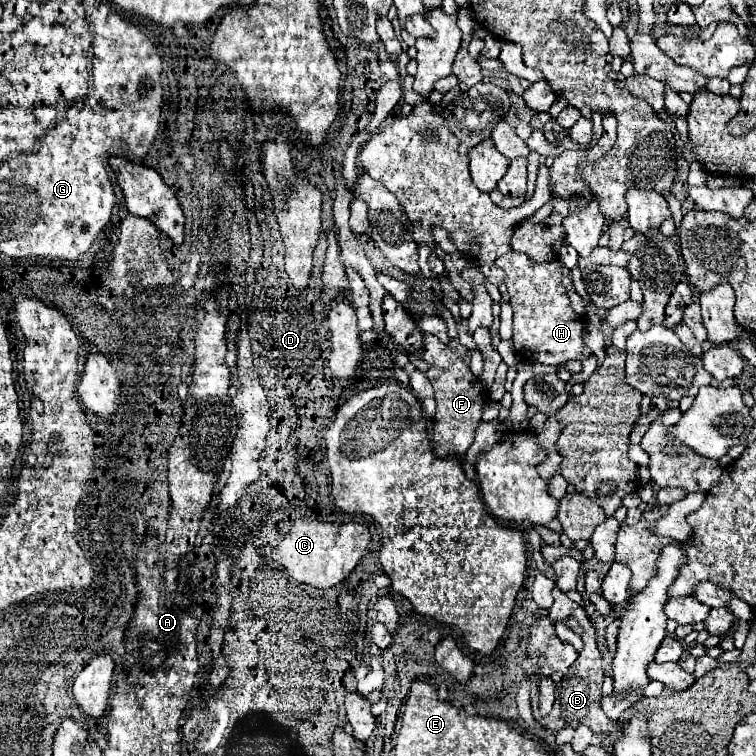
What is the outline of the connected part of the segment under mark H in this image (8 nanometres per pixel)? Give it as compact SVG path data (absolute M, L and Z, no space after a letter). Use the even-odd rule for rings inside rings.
M510 250L496 260L506 272L506 288L510 294L510 306L514 310L512 342L522 360L534 360L540 364L562 364L566 360L584 360L592 352L582 344L584 320L572 310L566 288L560 282L562 262L534 264L528 254Z

